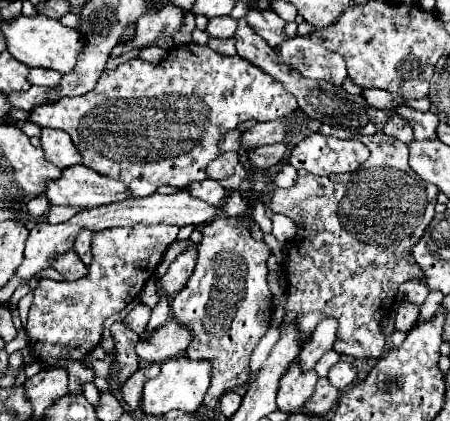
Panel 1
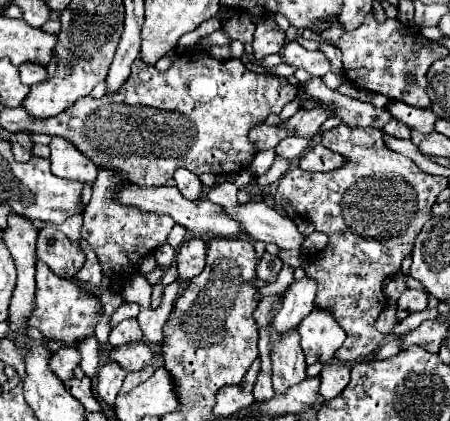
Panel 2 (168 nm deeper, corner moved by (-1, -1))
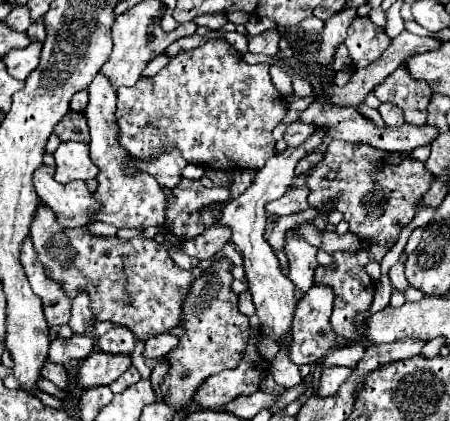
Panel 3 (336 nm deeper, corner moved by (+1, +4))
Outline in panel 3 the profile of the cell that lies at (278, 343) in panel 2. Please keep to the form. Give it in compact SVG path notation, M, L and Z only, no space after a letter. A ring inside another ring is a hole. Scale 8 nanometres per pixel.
M316 131L302 147L298 149L286 149L280 155L274 155L272 159L266 161L266 165L256 173L252 185L236 199L230 201L218 201L212 205L206 205L204 209L200 209L200 221L206 229L210 227L230 227L232 231L232 241L236 245L236 249L242 253L244 257L244 269L246 269L246 279L250 285L250 293L254 297L254 305L256 305L256 315L260 317L260 329L262 335L268 339L274 339L280 345L280 351L276 355L276 359L270 365L270 373L274 375L274 381L282 387L294 387L302 381L298 365L288 357L288 349L290 345L284 343L284 339L290 335L292 329L292 317L296 313L296 299L294 299L294 283L282 273L278 257L274 255L272 247L268 245L268 241L264 239L264 231L266 231L266 223L268 223L268 215L266 215L266 203L280 199L286 189L292 185L294 181L294 167L296 163L312 153L314 149L318 149L318 145L324 141L326 133L324 131Z

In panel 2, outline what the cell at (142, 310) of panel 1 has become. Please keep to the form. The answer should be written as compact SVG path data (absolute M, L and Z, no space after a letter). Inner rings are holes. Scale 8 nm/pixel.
M128 318L124 322L120 322L118 326L112 328L110 332L110 346L122 346L122 344L128 344L128 342L138 342L142 340L142 330L138 326L138 320L136 318Z

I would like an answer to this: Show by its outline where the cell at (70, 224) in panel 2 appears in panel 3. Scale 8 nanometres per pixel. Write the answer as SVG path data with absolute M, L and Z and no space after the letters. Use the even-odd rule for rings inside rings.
M93 222L87 224L89 232L93 236L113 237L117 234L117 228L104 222Z

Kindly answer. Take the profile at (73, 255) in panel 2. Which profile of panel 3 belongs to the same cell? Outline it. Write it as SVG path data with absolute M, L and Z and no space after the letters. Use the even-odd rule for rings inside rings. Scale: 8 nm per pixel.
M38 205L36 209L30 237L46 273L64 285L70 299L86 289L92 299L90 309L96 313L98 321L126 325L134 331L136 339L144 341L180 325L182 301L192 281L202 275L200 267L190 271L178 269L170 259L168 249L154 239L144 239L140 235L132 241L120 241L118 237L98 239L84 227L60 227L54 213L44 205Z

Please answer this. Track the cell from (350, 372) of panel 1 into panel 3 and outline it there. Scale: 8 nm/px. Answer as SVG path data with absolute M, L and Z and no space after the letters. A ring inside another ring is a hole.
M330 367L330 369L324 369L322 377L320 377L318 397L334 395L340 389L340 385L350 377L350 373L352 373L352 369L348 369L348 367Z

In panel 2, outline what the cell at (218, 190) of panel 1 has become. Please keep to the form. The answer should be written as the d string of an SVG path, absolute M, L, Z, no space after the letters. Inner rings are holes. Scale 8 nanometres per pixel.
M178 168L172 176L176 180L176 188L180 190L180 194L188 200L196 200L202 196L202 182L198 180L196 174L192 174L186 168Z

